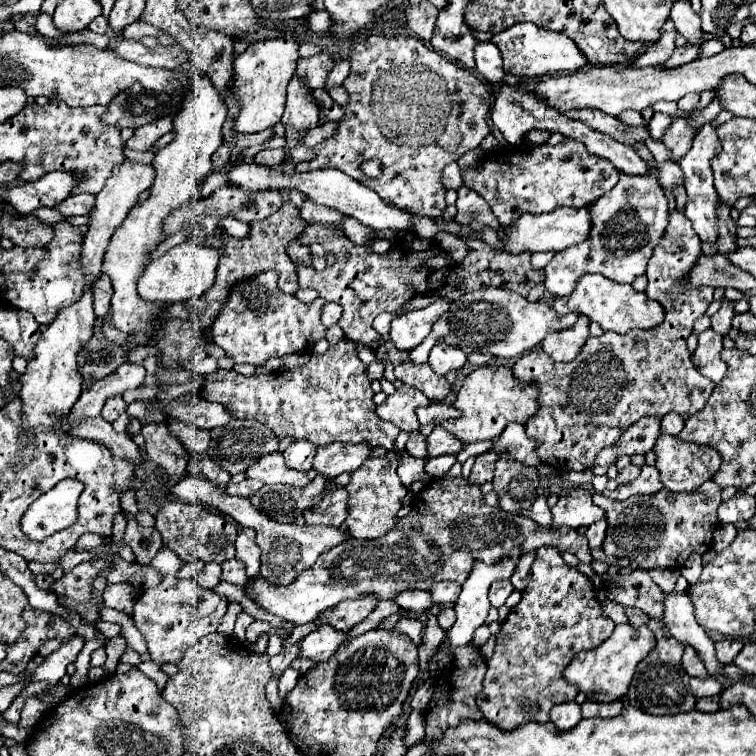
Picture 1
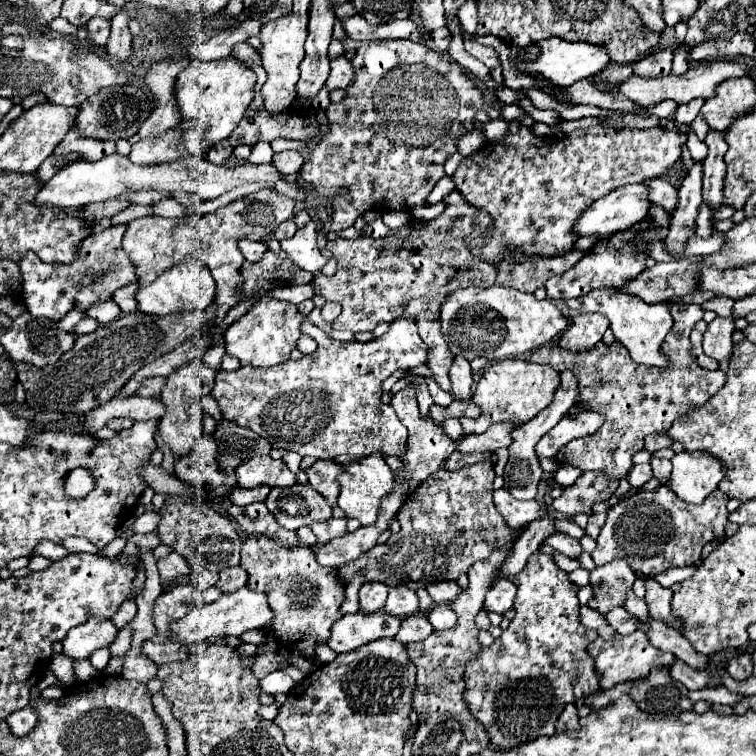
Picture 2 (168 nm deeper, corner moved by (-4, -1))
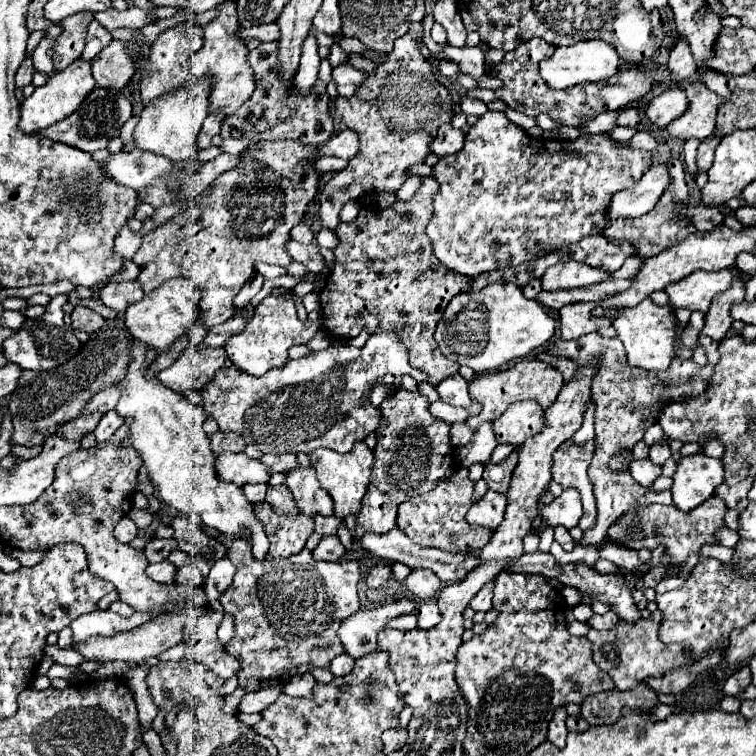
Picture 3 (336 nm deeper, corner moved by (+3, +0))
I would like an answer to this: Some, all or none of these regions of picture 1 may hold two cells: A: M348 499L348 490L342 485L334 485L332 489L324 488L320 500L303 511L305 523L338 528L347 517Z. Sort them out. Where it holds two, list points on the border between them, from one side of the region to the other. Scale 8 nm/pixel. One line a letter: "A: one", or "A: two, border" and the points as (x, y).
A: one

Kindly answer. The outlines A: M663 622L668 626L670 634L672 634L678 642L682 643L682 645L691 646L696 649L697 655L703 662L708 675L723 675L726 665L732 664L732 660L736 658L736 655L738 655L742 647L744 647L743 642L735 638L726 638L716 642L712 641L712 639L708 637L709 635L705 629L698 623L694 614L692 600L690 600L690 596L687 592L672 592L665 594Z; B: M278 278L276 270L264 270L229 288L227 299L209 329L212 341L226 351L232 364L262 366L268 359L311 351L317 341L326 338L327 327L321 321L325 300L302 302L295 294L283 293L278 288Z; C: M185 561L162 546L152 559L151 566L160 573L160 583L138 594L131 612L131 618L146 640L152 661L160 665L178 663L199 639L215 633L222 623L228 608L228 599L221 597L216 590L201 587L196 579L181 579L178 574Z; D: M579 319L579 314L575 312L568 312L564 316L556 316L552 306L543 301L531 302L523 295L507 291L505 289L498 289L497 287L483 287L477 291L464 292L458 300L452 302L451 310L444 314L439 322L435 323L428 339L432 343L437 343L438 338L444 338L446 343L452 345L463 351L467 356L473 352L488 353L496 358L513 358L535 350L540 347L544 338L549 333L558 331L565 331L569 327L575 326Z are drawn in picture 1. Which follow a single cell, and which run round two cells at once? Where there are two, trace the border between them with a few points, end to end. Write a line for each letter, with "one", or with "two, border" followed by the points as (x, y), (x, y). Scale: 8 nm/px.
A: two, border (715, 642), (715, 656), (725, 665)
B: one
C: one
D: one

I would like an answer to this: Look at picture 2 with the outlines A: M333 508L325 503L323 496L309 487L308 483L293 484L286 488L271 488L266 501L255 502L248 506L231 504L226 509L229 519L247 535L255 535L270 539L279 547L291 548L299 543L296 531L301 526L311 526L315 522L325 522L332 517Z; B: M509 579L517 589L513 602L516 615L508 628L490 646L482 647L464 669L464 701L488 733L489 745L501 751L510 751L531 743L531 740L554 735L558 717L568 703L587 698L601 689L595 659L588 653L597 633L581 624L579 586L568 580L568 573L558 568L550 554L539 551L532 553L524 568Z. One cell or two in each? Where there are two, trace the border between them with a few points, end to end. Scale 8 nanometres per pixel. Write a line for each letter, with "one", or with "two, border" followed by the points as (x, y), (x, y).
A: two, border (265, 501), (267, 509), (275, 519), (284, 527), (294, 531)
B: one

